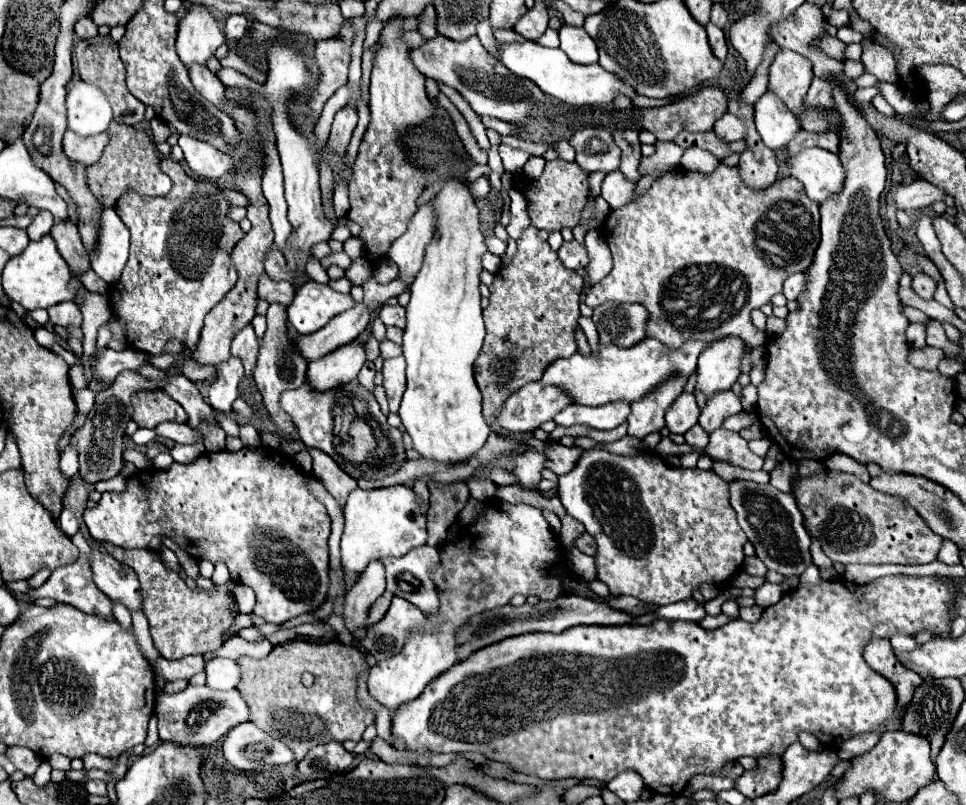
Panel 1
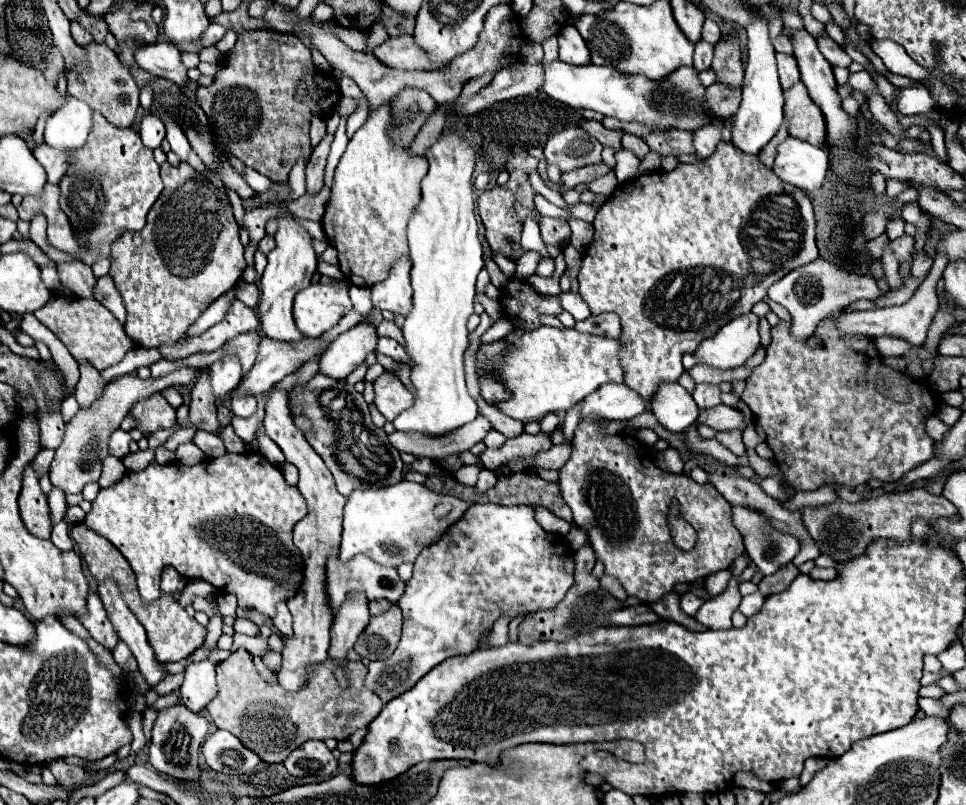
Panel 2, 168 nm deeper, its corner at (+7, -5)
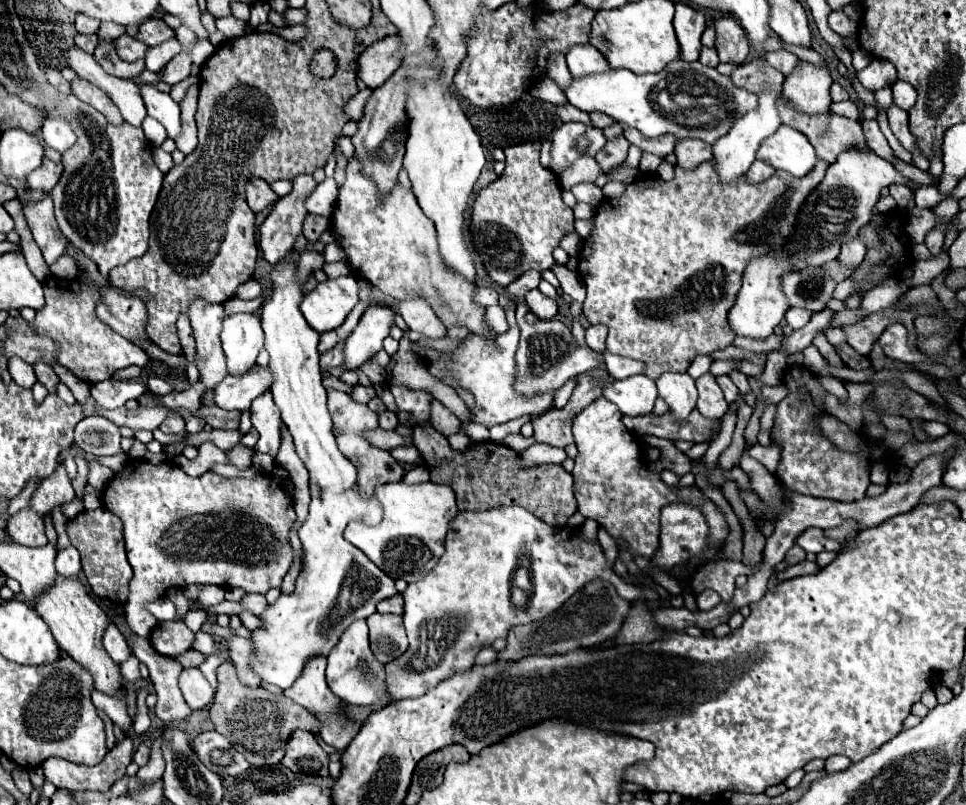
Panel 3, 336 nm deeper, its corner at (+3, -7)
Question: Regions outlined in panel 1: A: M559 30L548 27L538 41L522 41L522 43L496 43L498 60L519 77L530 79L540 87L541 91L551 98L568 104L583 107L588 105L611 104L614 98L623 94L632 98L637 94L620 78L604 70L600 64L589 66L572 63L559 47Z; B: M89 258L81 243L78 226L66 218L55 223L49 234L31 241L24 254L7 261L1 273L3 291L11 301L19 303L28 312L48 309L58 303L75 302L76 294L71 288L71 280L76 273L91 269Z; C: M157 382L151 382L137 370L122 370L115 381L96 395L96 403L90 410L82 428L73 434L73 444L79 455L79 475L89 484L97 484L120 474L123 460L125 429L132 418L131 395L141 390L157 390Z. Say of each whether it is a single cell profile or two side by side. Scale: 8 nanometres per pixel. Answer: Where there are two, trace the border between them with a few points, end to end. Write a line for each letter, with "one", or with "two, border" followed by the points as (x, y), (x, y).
A: two, border (535, 42), (550, 48), (558, 48)
B: two, border (48, 234), (52, 237), (57, 250), (63, 256), (73, 274)
C: one

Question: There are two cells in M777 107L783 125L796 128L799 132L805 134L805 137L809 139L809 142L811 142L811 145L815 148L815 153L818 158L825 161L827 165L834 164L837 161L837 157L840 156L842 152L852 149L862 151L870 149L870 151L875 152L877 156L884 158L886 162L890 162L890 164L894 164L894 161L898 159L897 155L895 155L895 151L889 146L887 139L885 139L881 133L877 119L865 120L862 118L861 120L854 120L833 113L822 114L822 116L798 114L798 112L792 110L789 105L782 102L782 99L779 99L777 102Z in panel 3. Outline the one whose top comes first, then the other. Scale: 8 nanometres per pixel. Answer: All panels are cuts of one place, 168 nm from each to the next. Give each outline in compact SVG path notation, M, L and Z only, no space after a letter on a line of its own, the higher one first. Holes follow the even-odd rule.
M779 99L777 102L777 107L783 125L796 128L799 132L805 134L805 137L809 139L809 142L811 142L811 145L815 148L815 153L818 158L825 161L827 165L834 164L837 161L837 157L840 156L842 152L852 149L859 149L862 151L868 149L860 119L854 120L833 113L822 114L822 116L798 114L798 112L792 110L789 105L782 102L782 99Z
M862 118L861 127L863 127L863 133L865 133L868 149L875 152L877 156L884 158L886 162L894 164L894 161L896 161L898 157L895 155L895 151L891 146L889 146L889 143L887 143L887 139L885 139L881 133L877 119L865 120Z

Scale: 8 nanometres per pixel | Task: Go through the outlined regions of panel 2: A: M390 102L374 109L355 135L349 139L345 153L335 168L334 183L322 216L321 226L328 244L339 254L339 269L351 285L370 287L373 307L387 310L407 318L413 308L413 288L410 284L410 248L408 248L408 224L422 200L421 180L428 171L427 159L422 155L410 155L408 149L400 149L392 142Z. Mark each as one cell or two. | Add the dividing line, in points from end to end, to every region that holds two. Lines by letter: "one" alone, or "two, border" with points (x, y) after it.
A: two, border (408, 258), (406, 256), (401, 257), (390, 268), (385, 279), (370, 287)

